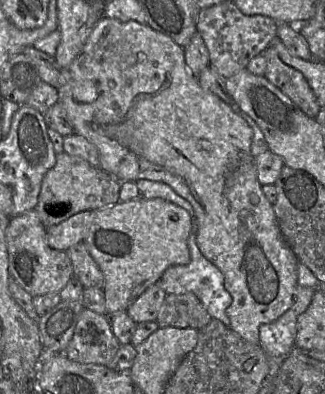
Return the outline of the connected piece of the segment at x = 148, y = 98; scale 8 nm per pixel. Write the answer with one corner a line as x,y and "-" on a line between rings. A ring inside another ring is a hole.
101,18
90,33
82,52
68,68
70,79
58,88
59,100
75,129
75,133
84,136
93,143
100,154
100,168
113,175
119,181
137,181
148,179
161,181
170,185
179,195
192,205
198,220
196,242
202,254
224,275
224,287
232,296
232,303
226,313
230,319
230,328
245,340
260,344
259,326
270,323
284,314
294,302
297,283
298,259
285,240
271,204
263,193
262,185
257,178
255,157
251,154
254,132
248,123
217,95
206,91
199,80
189,70
184,48
170,37
155,31
149,25
141,25
136,21
122,22
115,18

